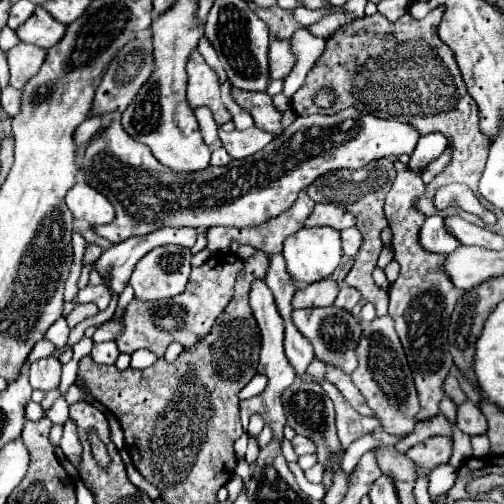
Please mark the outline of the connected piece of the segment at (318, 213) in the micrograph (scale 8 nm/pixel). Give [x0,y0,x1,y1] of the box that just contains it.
[305,204,355,230]

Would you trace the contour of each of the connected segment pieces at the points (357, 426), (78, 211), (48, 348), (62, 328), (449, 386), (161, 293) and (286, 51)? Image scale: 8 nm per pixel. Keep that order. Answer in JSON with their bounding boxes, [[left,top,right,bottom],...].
[[321,378,381,448],[67,182,115,226],[27,340,55,364],[45,317,70,348],[445,374,467,404],[129,246,191,302],[269,40,295,78]]

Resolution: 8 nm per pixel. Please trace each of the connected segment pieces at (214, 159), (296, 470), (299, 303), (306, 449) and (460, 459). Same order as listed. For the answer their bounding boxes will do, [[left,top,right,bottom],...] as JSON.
[[211,146,231,166],[289,462,325,500],[293,278,339,308],[291,434,315,456],[451,424,471,468]]

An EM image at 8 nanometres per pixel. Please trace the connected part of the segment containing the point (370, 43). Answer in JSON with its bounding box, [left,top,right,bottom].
[291,6,495,216]

